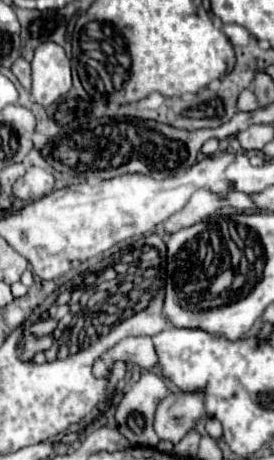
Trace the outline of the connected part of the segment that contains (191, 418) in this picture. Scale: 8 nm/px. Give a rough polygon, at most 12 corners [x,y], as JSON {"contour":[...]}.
{"contour":[[171,392],[155,432],[177,444],[205,416],[205,392]]}

